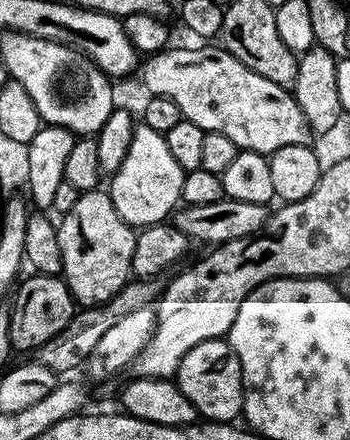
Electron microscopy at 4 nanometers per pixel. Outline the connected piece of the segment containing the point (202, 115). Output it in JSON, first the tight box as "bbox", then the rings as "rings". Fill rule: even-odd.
{"bbox":[137,46,313,154],"rings":[[[168,46],[162,52],[148,55],[137,72],[148,93],[177,102],[184,120],[201,126],[204,132],[225,134],[225,138],[230,138],[241,150],[270,154],[281,150],[281,146],[307,144],[312,139],[313,133],[305,114],[301,114],[301,106],[297,106],[294,95],[288,89],[277,86],[277,82],[269,82],[269,78],[261,78],[261,74],[253,74],[249,66],[237,62],[237,58],[233,58],[233,54],[226,52],[222,46],[199,47],[203,48]]]}

